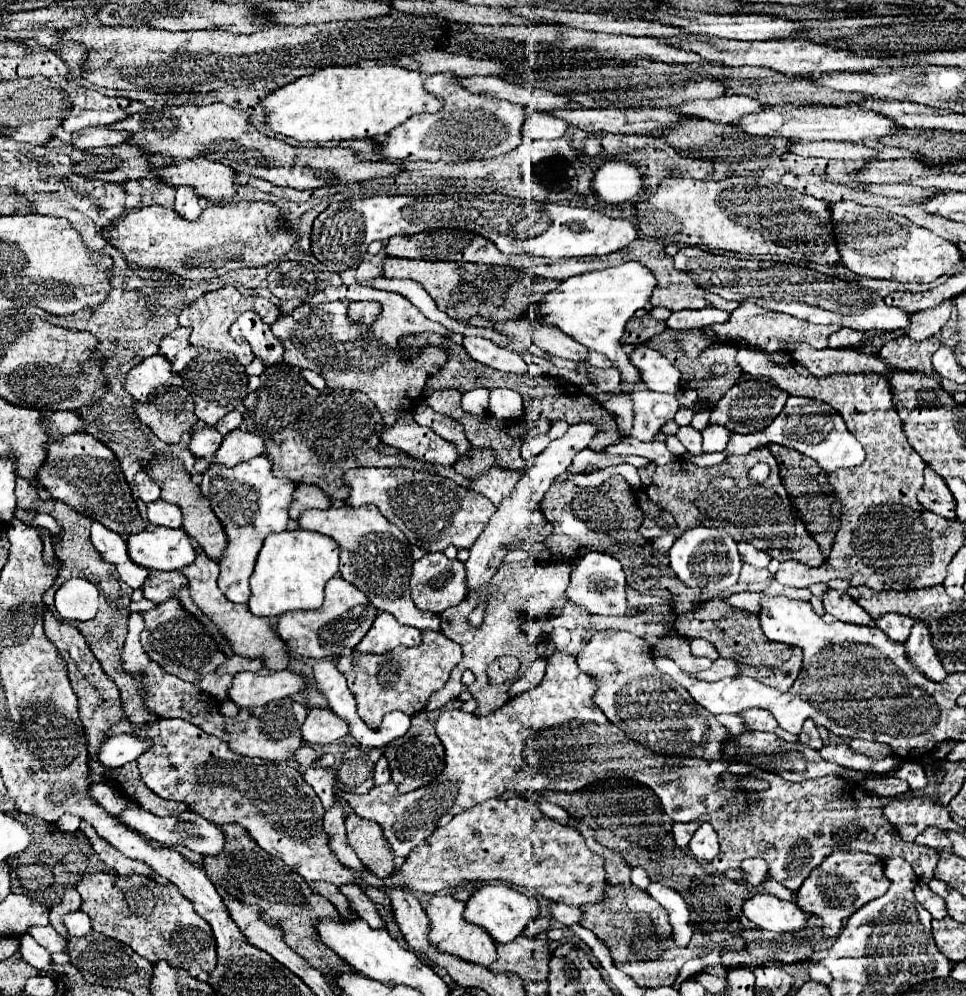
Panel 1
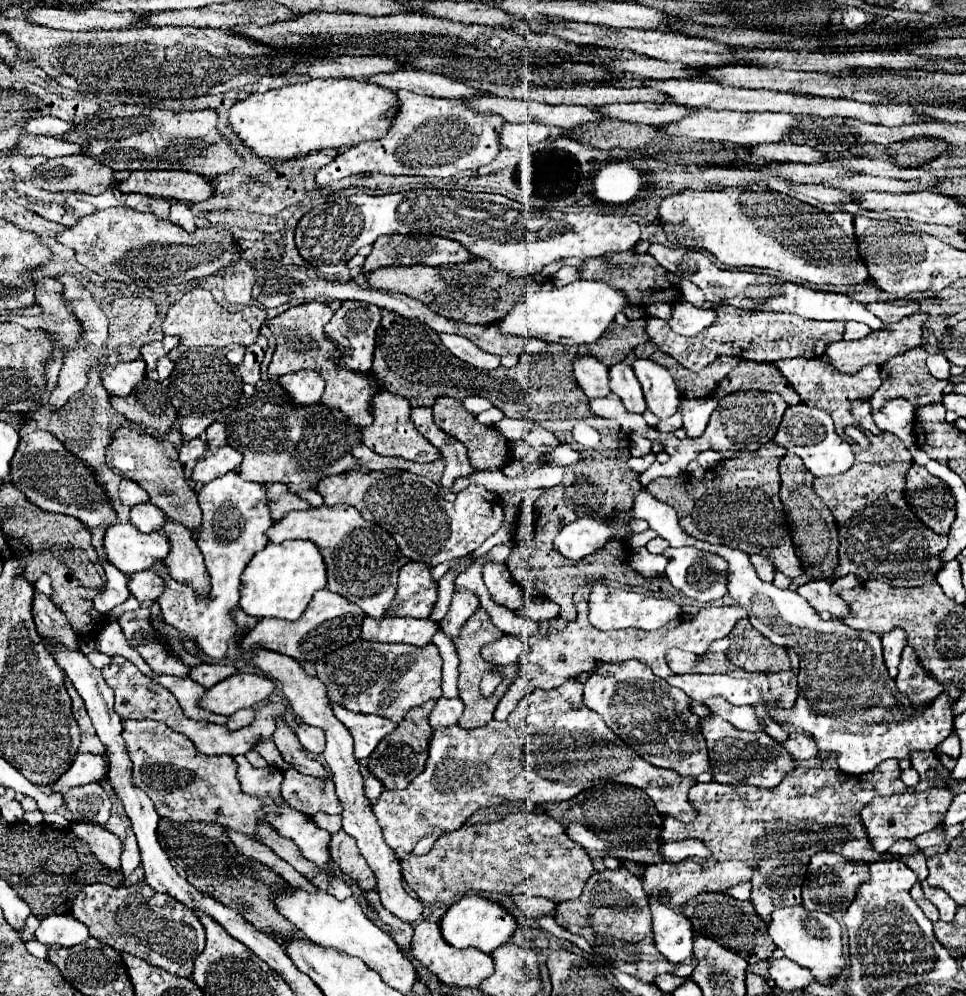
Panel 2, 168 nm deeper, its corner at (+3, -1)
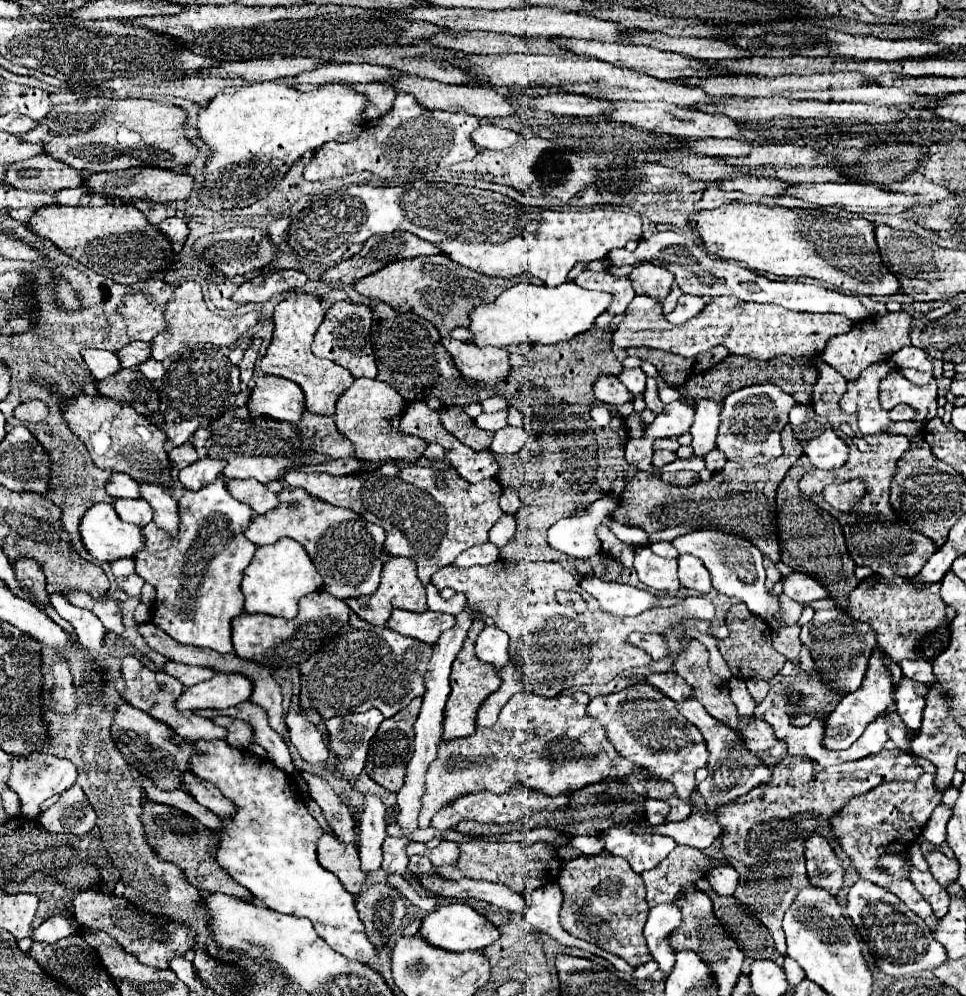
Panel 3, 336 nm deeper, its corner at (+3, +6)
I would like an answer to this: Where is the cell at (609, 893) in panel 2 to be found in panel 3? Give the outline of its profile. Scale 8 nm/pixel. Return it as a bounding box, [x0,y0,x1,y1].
[558,851,652,967]

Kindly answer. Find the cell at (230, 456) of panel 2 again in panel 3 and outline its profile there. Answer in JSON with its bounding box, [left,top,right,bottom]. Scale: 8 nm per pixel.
[178,457,226,489]

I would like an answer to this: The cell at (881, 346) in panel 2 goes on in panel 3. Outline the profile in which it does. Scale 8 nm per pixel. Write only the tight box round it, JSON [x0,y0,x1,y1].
[822,311,912,379]

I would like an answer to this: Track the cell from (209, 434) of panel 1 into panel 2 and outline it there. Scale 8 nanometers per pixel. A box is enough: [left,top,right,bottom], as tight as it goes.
[178,438,206,464]

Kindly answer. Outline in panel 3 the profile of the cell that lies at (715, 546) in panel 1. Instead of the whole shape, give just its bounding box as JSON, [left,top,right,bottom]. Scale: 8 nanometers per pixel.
[678,553,714,595]

